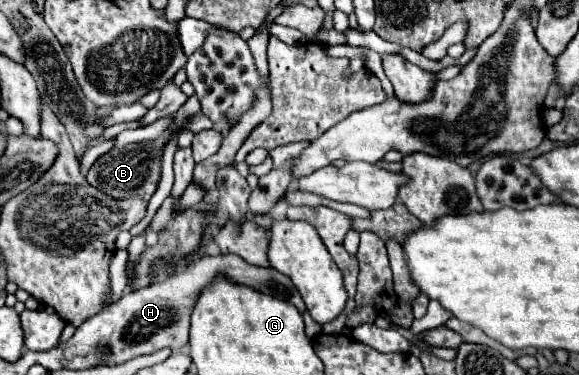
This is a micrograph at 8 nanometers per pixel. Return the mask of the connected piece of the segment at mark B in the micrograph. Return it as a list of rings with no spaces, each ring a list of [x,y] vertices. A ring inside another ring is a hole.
[[[161,135],[155,141],[143,141],[141,145],[139,143],[131,143],[131,145],[123,147],[117,153],[105,153],[89,169],[89,173],[87,173],[89,185],[93,185],[101,193],[105,193],[109,197],[115,197],[115,199],[141,197],[143,201],[149,201],[151,195],[157,189],[157,183],[159,183],[161,155],[163,155],[165,141],[167,141],[167,135]]]

